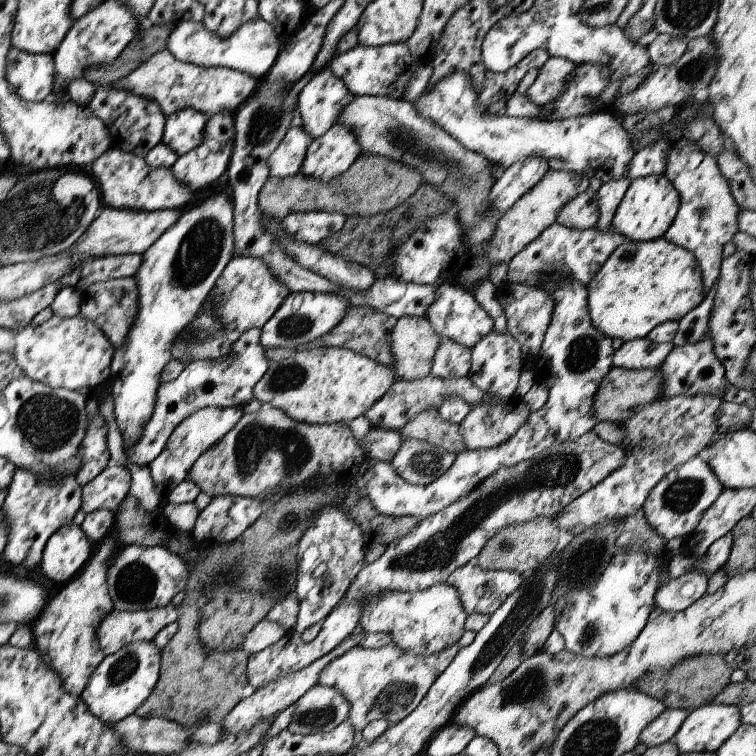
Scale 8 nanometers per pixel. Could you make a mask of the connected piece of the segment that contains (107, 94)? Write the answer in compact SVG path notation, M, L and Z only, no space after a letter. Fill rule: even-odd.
M95 85L92 100L85 108L102 120L108 128L112 140L110 148L120 148L124 149L124 152L146 157L154 146L162 142L164 136L167 116L162 112L159 102L136 96L136 94L116 88L116 86Z

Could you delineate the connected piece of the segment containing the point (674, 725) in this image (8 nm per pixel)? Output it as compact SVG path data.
M665 708L654 722L650 722L642 730L639 738L641 746L652 747L672 740L680 730L680 726L684 724L684 720L688 718L689 711L689 709Z

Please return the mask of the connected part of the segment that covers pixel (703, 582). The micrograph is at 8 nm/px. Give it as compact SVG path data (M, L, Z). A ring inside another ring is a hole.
M690 570L662 584L654 594L654 604L664 611L685 611L706 594L709 576L700 570Z

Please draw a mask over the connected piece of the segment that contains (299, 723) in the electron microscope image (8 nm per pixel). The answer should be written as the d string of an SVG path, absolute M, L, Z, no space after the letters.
M316 683L296 701L288 730L300 735L332 732L347 720L350 710L351 703L336 688Z

